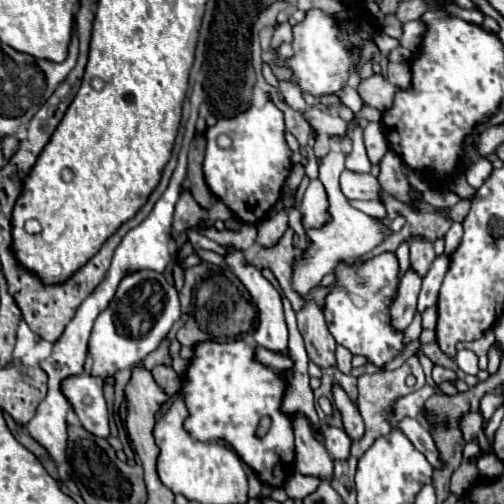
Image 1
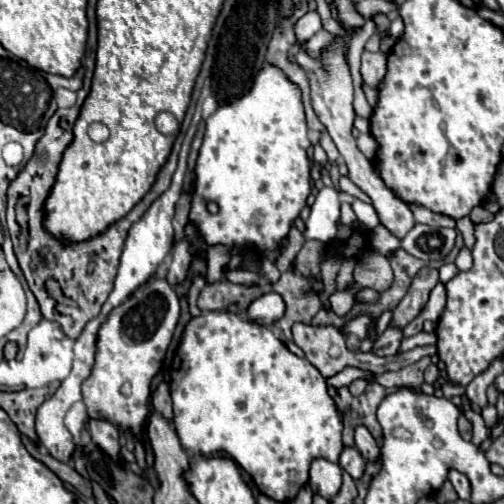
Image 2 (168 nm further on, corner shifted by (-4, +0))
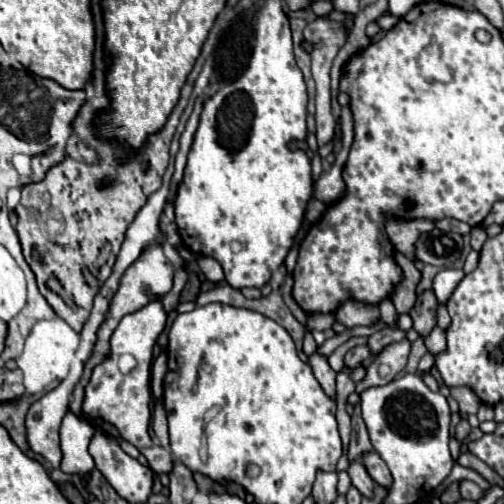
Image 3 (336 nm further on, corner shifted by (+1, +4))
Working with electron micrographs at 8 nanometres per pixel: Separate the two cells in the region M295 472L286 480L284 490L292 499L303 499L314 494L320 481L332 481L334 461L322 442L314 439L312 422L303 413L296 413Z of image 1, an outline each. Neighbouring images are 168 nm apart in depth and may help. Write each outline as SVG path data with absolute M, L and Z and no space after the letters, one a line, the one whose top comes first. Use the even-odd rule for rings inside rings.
M296 413L293 423L295 434L295 471L304 477L332 481L334 461L322 442L314 439L312 422L303 413Z
M297 471L286 480L284 490L286 494L292 499L303 499L310 494L314 494L316 489L320 485L319 478L316 477L304 477L304 474L300 474Z

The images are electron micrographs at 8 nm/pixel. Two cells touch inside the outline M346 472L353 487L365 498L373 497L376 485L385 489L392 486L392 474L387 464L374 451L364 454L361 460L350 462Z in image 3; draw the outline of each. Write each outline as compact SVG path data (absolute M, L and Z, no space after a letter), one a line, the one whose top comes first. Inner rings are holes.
M370 451L363 455L361 459L362 464L365 465L365 469L369 473L369 476L373 478L376 485L379 485L385 489L389 489L392 486L392 474L389 468L382 458L374 452Z
M355 460L350 462L347 471L350 476L350 480L355 489L361 493L362 497L370 498L374 495L374 488L376 488L376 483L369 476L369 473L365 469L365 465L362 464L361 460Z

